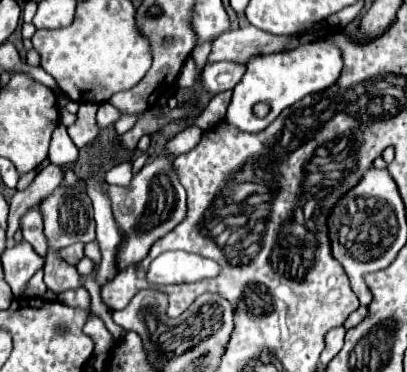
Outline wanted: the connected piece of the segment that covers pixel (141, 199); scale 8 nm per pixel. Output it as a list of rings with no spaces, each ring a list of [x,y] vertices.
[[[159,155],[149,159],[149,163],[133,177],[129,187],[117,187],[105,183],[105,193],[111,199],[113,217],[121,227],[125,239],[121,239],[121,251],[117,251],[117,269],[123,271],[131,265],[137,265],[147,253],[155,239],[165,237],[173,227],[177,227],[187,213],[185,189],[179,183],[173,167],[173,157]]]

